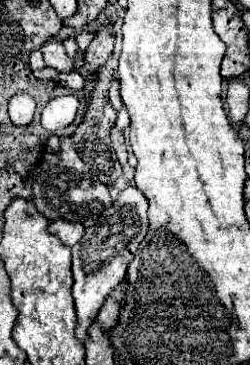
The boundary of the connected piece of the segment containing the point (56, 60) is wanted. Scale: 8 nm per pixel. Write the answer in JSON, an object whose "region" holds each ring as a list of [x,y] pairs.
{"region":[[[46,42],[42,48],[42,54],[44,54],[44,60],[50,68],[54,68],[56,72],[74,72],[74,62],[72,58],[66,54],[64,46],[60,42]]]}

